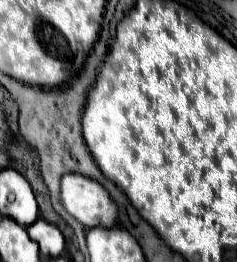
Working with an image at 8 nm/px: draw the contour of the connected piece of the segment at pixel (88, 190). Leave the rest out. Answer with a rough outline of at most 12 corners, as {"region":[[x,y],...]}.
{"region":[[67,173],[61,201],[81,225],[115,225],[117,205],[97,181]]}

